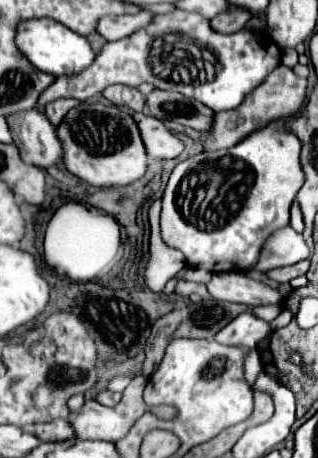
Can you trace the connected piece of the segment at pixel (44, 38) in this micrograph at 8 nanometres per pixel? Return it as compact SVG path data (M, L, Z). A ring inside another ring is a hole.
M38 18L38 20L26 20L20 24L18 28L18 36L16 36L16 44L18 48L22 48L22 54L42 72L48 72L52 76L72 76L72 74L80 74L82 70L86 70L94 58L96 52L92 50L90 42L86 36L76 34L74 30L66 28L64 24L52 20L52 18Z

